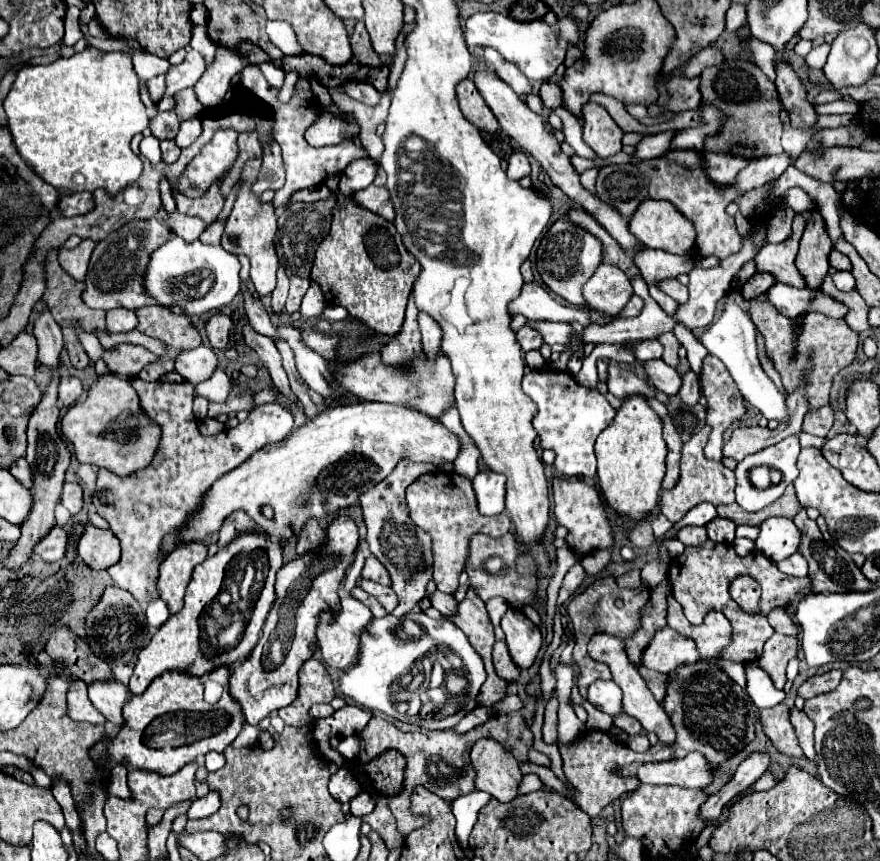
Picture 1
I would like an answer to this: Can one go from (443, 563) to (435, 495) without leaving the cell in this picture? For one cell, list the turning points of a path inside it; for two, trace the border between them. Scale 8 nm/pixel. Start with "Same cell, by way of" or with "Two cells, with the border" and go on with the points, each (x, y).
Same cell, by way of (441, 528)

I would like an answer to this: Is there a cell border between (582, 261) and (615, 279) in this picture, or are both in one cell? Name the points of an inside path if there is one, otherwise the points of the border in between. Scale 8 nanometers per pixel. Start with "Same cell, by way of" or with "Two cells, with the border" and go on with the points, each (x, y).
Two cells, with the border (582, 307), (584, 304), (582, 287), (584, 286), (584, 283), (594, 274), (594, 271), (599, 267), (599, 264), (603, 262)

